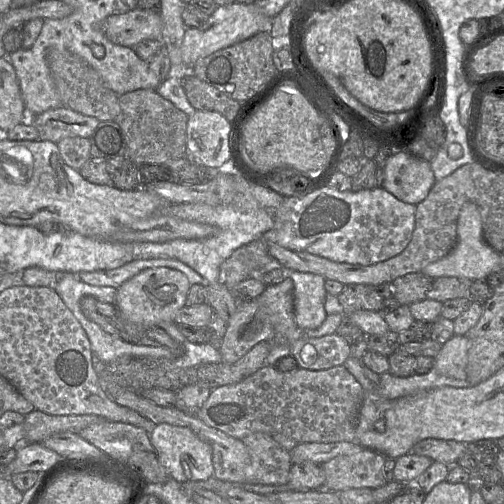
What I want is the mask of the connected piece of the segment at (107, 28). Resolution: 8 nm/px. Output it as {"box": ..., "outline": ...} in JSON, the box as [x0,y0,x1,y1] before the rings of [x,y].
{"box":[103,8,162,48],"outline":[[[135,8],[110,15],[103,23],[103,31],[112,43],[133,48],[143,40],[159,40],[162,19],[160,13]]]}

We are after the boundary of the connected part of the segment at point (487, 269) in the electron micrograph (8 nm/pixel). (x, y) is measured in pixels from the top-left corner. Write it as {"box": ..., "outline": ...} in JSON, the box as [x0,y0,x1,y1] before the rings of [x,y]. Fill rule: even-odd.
{"box":[421,201,500,281],"outline":[[[468,201],[462,206],[458,217],[455,247],[447,256],[430,263],[421,272],[431,279],[448,276],[463,277],[475,281],[485,280],[490,274],[500,271],[500,253],[485,241],[479,208],[475,203]]]}

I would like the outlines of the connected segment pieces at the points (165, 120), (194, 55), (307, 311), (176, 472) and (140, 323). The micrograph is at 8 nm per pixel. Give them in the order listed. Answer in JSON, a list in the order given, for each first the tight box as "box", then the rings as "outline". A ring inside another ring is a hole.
[{"box":[115,89,189,167],"outline":[[[138,89],[119,96],[120,113],[115,121],[126,135],[128,160],[136,165],[157,164],[169,167],[188,157],[186,131],[189,117],[172,102],[159,95],[157,90]]]},{"box":[182,2,273,72],"outline":[[[234,2],[230,5],[218,6],[203,26],[186,29],[182,44],[182,61],[190,67],[192,72],[194,64],[199,59],[242,42],[260,32],[270,32],[273,18],[262,13],[257,4]]]},{"box":[288,270,327,331],"outline":[[[297,270],[288,271],[288,278],[294,284],[294,315],[298,328],[301,331],[318,328],[327,317],[324,307],[327,293],[325,278]]]},{"box":[149,423,213,481],"outline":[[[169,423],[155,424],[149,432],[160,464],[168,475],[178,481],[203,481],[213,476],[212,448],[189,428]]]},{"box":[115,267,191,327],"outline":[[[168,267],[145,269],[117,288],[115,307],[121,317],[137,327],[158,327],[163,322],[174,322],[177,312],[186,306],[191,284],[187,276]]]}]

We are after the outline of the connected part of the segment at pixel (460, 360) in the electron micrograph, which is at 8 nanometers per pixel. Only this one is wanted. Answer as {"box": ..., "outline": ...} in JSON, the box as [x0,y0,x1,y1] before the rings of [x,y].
{"box":[434,335,469,380],"outline":[[[453,335],[434,359],[434,370],[444,376],[466,380],[469,348],[467,335]]]}

